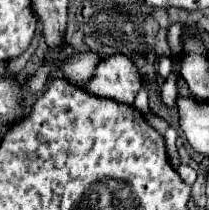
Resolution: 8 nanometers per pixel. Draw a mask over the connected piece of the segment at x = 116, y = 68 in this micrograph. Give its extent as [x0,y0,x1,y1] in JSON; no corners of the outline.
[86,55,142,105]

